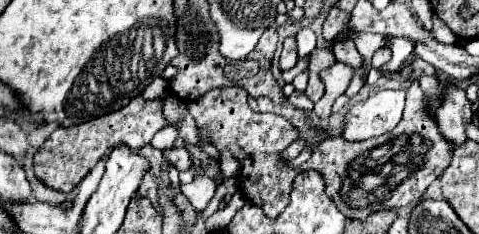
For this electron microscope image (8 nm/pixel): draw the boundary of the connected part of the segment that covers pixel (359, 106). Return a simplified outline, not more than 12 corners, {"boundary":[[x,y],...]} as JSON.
{"boundary":[[381,90],[343,118],[347,142],[389,132],[405,90]]}

